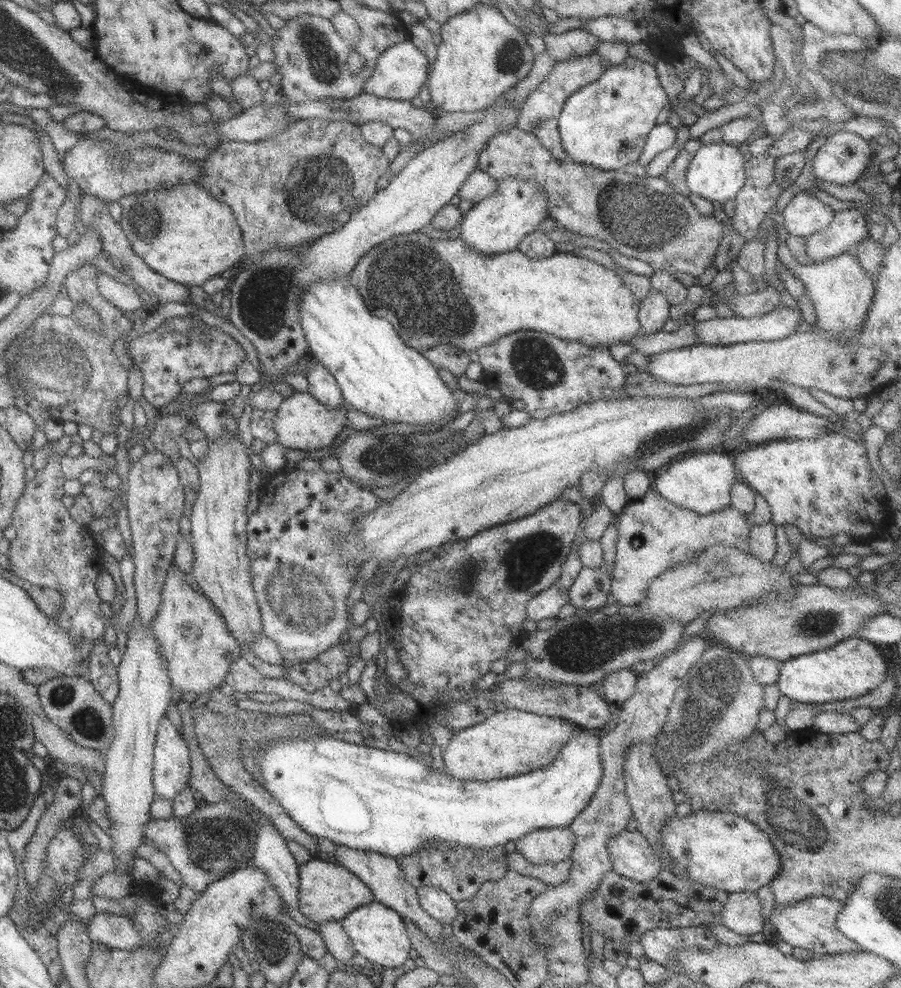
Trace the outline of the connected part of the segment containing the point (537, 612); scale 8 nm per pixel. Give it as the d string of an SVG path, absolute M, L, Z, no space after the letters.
M558 582L549 586L545 591L539 592L529 602L526 608L528 620L539 621L542 619L554 619L560 609L569 604L569 589L561 589Z

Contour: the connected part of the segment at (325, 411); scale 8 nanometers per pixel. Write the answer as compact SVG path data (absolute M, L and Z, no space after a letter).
M308 391L293 393L285 398L276 410L274 428L278 433L277 442L296 450L313 451L332 446L336 436L347 426L347 406L331 409L316 400Z

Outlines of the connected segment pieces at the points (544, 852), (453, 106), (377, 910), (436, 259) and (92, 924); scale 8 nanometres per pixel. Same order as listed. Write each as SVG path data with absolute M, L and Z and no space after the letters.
M570 827L541 828L516 840L515 850L530 864L558 864L571 856L576 841Z
M480 2L470 11L451 17L441 27L440 46L437 47L436 61L428 78L431 100L441 113L483 111L499 102L505 93L525 79L533 69L535 56L530 46L533 38L512 26L497 7Z
M376 900L363 904L340 921L356 953L368 959L370 963L379 964L384 968L399 968L409 960L408 955L412 948L403 916L384 904Z
M420 230L412 234L393 236L369 250L354 266L354 271L349 275L349 279L365 300L366 308L369 308L374 315L390 321L398 336L406 344L421 352L439 344L452 344L469 352L477 351L482 346L492 344L495 340L519 330L547 332L562 340L578 341L590 346L599 344L603 347L610 347L612 344L622 342L627 344L627 340L640 335L638 311L640 310L641 301L638 301L634 293L621 281L618 274L600 266L592 259L580 257L579 254L574 253L556 253L548 258L540 259L528 258L519 250L497 255L483 255L472 247L466 246L460 236L456 239L432 239L430 235Z
M96 913L88 924L87 931L95 946L108 945L110 948L132 951L142 944L140 933L128 915Z

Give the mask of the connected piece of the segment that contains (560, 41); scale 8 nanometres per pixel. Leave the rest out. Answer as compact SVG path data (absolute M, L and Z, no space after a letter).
M582 28L565 31L559 36L543 36L542 40L546 46L545 52L548 52L556 62L588 56L602 42L598 36L594 36L592 32L582 30Z

